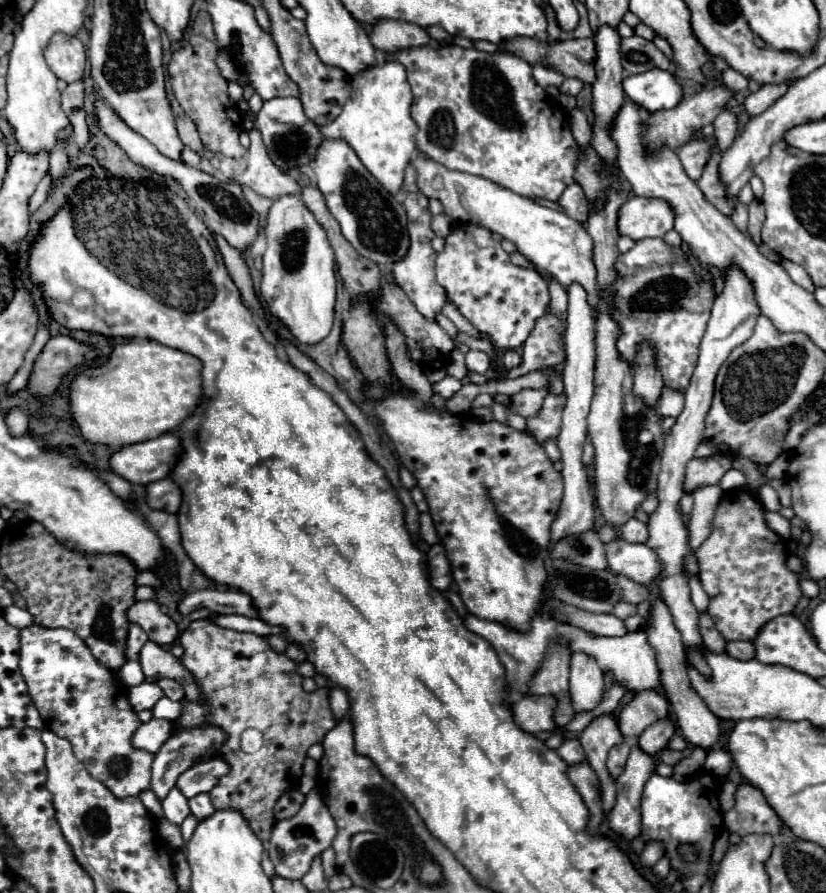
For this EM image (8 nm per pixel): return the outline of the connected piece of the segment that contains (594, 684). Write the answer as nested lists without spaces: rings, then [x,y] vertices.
[[[582,651],[570,657],[570,697],[574,711],[592,711],[604,693],[602,669]]]

